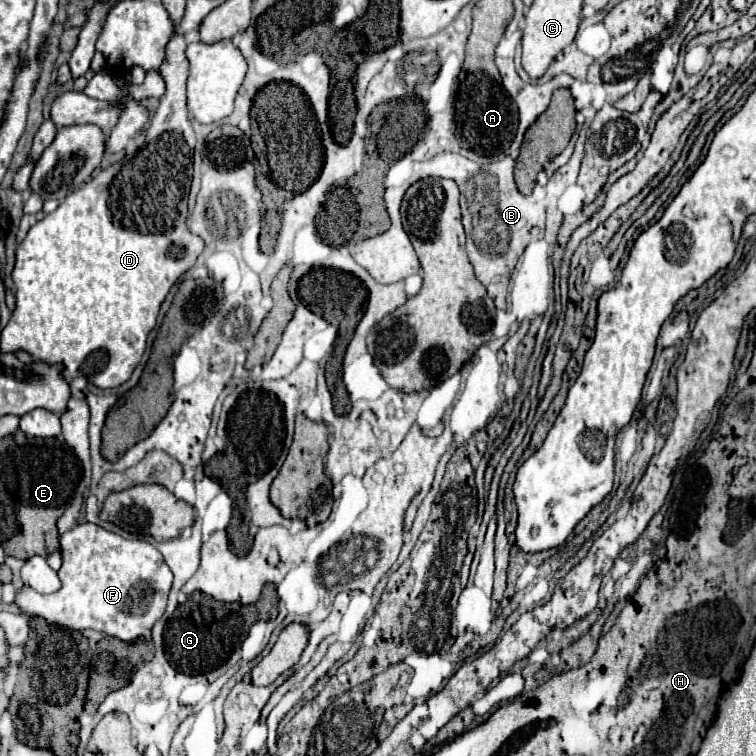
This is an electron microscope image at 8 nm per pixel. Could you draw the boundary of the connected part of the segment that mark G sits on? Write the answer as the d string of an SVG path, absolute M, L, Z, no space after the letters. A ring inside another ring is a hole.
M267 583L263 587L259 601L255 601L253 605L221 603L203 593L193 593L187 601L189 603L183 603L181 607L175 609L175 613L171 615L171 619L165 625L165 631L163 631L165 657L169 659L173 669L177 669L185 675L203 675L203 673L209 673L229 661L229 657L245 641L245 637L247 637L251 625L257 621L257 617L259 619L275 619L277 617L279 597L277 597L275 585Z

